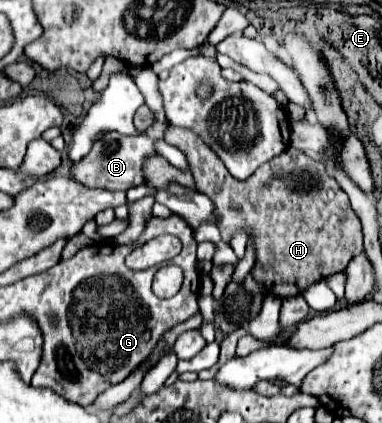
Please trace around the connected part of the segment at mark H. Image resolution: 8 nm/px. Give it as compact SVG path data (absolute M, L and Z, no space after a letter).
M169 125L165 131L165 139L167 143L179 147L187 155L191 173L197 183L197 191L205 193L215 203L225 241L229 243L231 233L239 227L255 237L257 263L253 267L253 273L265 285L267 293L273 293L277 297L299 295L309 283L325 279L337 271L345 271L349 261L363 251L361 221L353 213L343 189L337 185L337 181L331 175L327 175L325 167L317 159L311 159L299 149L289 147L271 163L261 165L249 179L239 181L231 177L223 161L205 143L201 143L201 137L195 137L193 131Z

